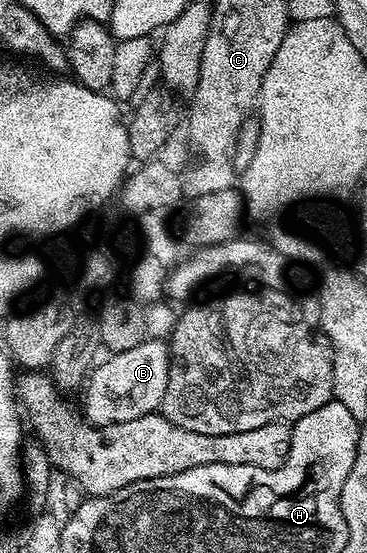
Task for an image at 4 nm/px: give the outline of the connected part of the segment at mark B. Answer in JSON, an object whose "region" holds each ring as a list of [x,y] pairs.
{"region":[[[147,338],[130,350],[113,353],[108,360],[95,365],[84,386],[84,416],[96,428],[122,421],[136,420],[144,415],[155,413],[161,409],[164,392],[167,390],[168,370],[170,369],[169,345],[162,339]]]}

